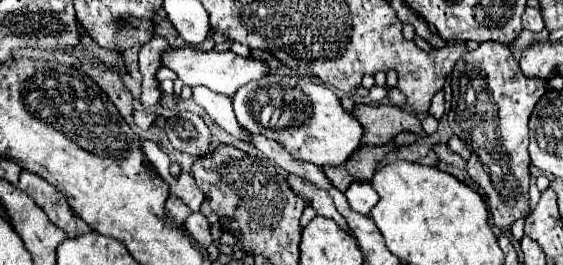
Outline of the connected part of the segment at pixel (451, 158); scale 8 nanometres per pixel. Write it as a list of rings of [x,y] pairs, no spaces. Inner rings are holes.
[[[437,144],[433,150],[437,152],[439,160],[443,160],[443,162],[447,162],[447,164],[453,164],[453,166],[457,166],[457,168],[465,168],[465,160],[463,160],[459,154],[455,154],[453,150],[449,150],[447,144]]]

